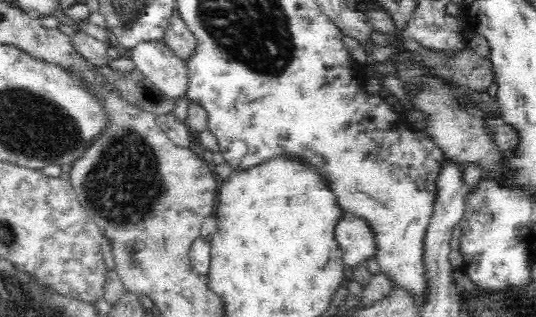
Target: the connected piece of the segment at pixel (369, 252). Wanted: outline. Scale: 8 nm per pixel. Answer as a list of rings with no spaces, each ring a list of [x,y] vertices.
[[[345,212],[335,228],[335,236],[347,270],[365,266],[367,260],[377,256],[375,233],[365,219]]]

